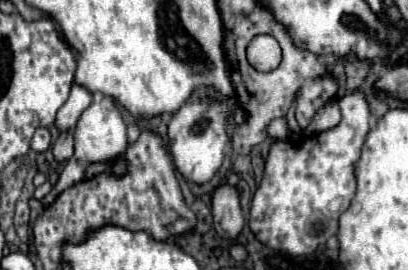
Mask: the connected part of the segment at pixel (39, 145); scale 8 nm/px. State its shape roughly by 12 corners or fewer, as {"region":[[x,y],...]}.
{"region":[[36,128],[32,150],[44,152],[50,148],[50,130]]}

